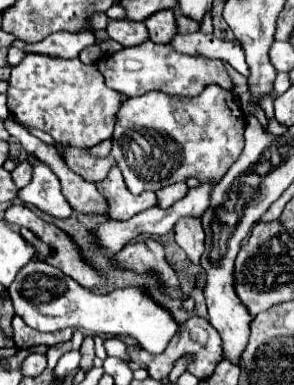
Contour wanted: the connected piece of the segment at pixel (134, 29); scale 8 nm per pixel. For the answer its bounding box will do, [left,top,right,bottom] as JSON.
[107,19,147,47]

